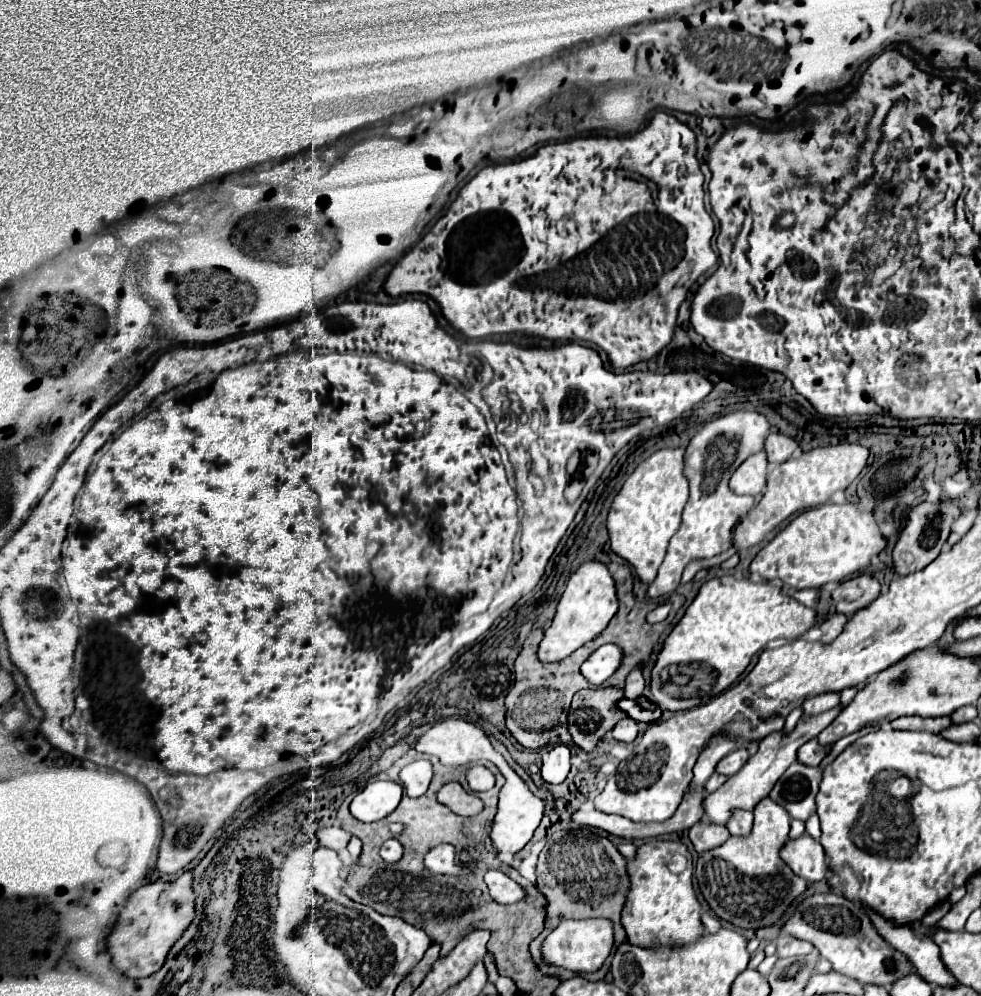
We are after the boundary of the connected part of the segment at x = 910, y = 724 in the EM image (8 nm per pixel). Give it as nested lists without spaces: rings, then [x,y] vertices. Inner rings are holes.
[[[900,717],[892,721],[894,729],[914,729],[914,731],[928,731],[928,733],[942,733],[952,725],[950,717],[934,717],[934,719],[920,719],[920,717]]]

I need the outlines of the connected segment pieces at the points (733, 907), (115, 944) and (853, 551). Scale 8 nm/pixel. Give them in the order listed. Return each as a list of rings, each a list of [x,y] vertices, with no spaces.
[[[762,799],[754,807],[754,829],[748,837],[730,837],[724,845],[706,851],[698,857],[696,861],[696,879],[698,887],[710,905],[710,909],[724,921],[740,927],[740,929],[760,929],[760,927],[770,927],[782,919],[786,909],[792,905],[794,899],[804,895],[808,891],[808,883],[792,873],[788,865],[780,859],[780,849],[784,847],[790,831],[790,815],[786,809],[782,809],[778,803],[772,799]]]
[[[184,871],[174,881],[146,883],[130,899],[118,917],[118,927],[110,935],[110,955],[114,967],[118,967],[126,977],[140,979],[156,973],[172,945],[182,937],[188,925],[194,921],[196,893],[192,889],[192,871]]]
[[[826,503],[816,509],[804,511],[798,515],[786,529],[782,529],[752,561],[750,571],[760,573],[764,579],[776,579],[780,577],[784,585],[796,587],[796,589],[808,589],[808,587],[822,587],[826,583],[840,583],[846,577],[862,573],[874,555],[878,555],[884,547],[888,545],[886,537],[880,533],[880,525],[874,517],[874,511],[860,511],[854,503],[844,503],[844,505],[834,505]]]

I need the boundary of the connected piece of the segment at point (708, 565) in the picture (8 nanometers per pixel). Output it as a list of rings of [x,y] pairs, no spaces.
[[[724,555],[724,557],[710,557],[710,559],[692,559],[692,561],[686,565],[686,569],[684,569],[682,583],[692,581],[692,577],[694,577],[694,575],[696,575],[700,569],[712,569],[712,567],[720,565],[720,563],[722,563],[726,557],[728,557],[728,555]]]

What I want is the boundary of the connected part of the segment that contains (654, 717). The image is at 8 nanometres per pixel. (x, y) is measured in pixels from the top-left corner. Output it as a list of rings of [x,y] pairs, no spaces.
[[[648,697],[622,699],[622,701],[620,701],[620,709],[622,709],[628,717],[632,717],[632,719],[636,719],[636,721],[644,721],[644,723],[654,723],[654,721],[658,721],[660,715],[662,715],[660,707],[658,707],[652,699],[648,699]]]

